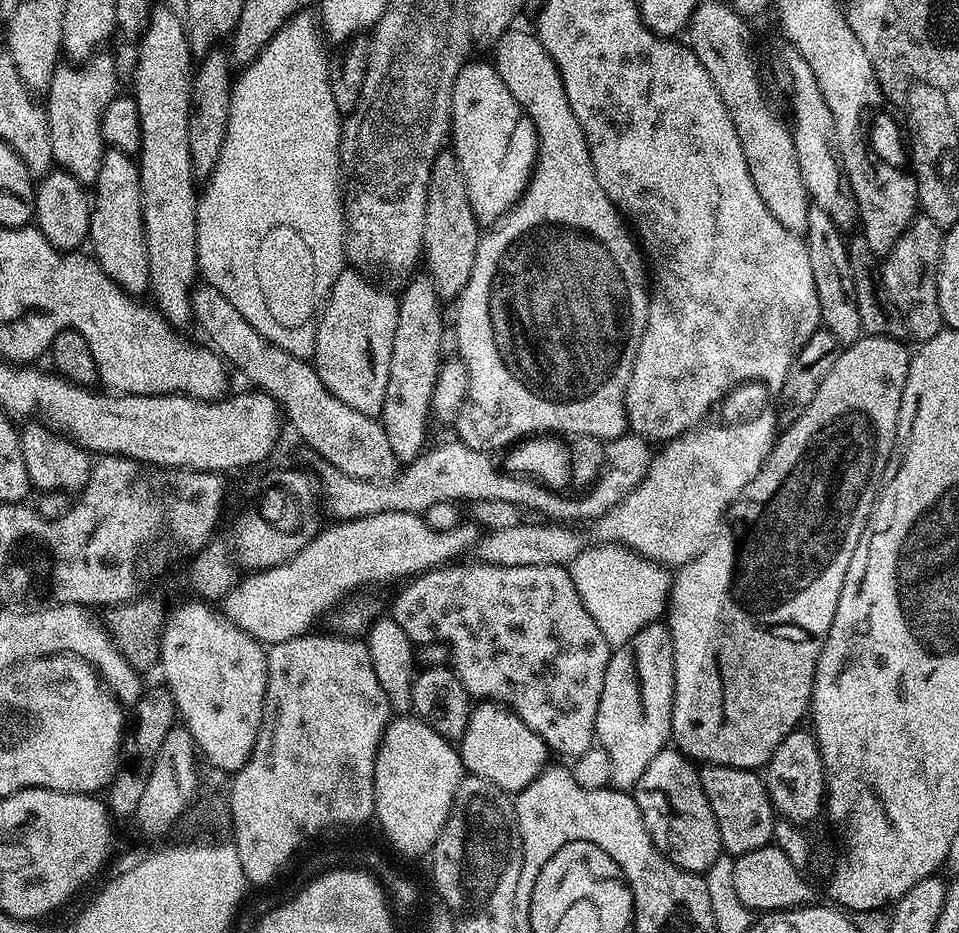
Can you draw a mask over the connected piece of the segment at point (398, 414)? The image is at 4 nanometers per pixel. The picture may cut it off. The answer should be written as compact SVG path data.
M416 274L407 281L404 293L399 293L398 330L394 330L394 350L390 354L390 378L386 382L386 398L382 402L379 421L386 430L386 439L390 441L390 450L394 450L401 465L412 464L426 451L428 440L428 420L432 416L434 386L438 382L442 355L440 347L444 344L444 316L440 313L442 301L434 290L427 275Z

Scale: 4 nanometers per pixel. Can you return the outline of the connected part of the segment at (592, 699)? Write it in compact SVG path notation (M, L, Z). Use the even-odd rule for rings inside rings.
M456 562L451 566L441 566L433 568L431 572L425 572L415 578L409 579L404 590L397 596L396 605L393 606L391 615L396 620L398 626L402 628L409 636L409 638L417 645L425 646L427 644L435 644L440 641L448 646L450 653L450 667L456 673L458 679L462 682L462 686L468 692L469 696L475 698L480 702L495 702L510 712L516 713L518 718L522 718L522 722L526 722L526 726L530 726L530 730L534 730L534 734L538 734L538 738L542 738L548 744L549 749L553 753L556 752L560 756L568 756L567 758L575 758L586 754L586 750L590 750L596 744L596 715L598 714L598 698L602 698L602 682L606 678L606 666L610 662L614 649L608 645L606 638L602 638L602 630L598 630L598 622L586 610L586 606L582 602L582 598L578 594L578 590L574 590L574 582L572 581L572 573L563 564L555 564L554 566L494 566L493 564L486 564L483 562L475 562L476 564L460 564L464 562Z

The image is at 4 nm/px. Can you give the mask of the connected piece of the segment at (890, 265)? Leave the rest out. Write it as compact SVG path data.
M923 214L917 215L898 242L885 255L880 266L880 284L893 309L901 316L907 331L918 342L929 340L943 331L941 307L938 306L937 267L941 258L943 229Z

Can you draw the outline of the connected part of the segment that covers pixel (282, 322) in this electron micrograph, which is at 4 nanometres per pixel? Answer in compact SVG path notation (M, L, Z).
M305 10L292 16L274 34L272 41L260 51L258 58L243 69L244 72L235 77L232 85L232 101L230 102L230 118L226 130L226 142L222 142L222 154L218 158L218 166L214 166L212 177L203 185L196 201L196 245L198 246L199 275L210 286L217 288L223 296L250 322L258 334L262 334L282 350L294 353L308 353L316 345L316 322L318 313L323 309L338 274L346 267L344 254L344 237L346 221L344 219L344 197L340 178L340 134L342 131L342 113L334 106L334 94L330 94L329 76L330 59L324 53L325 37L317 17Z

